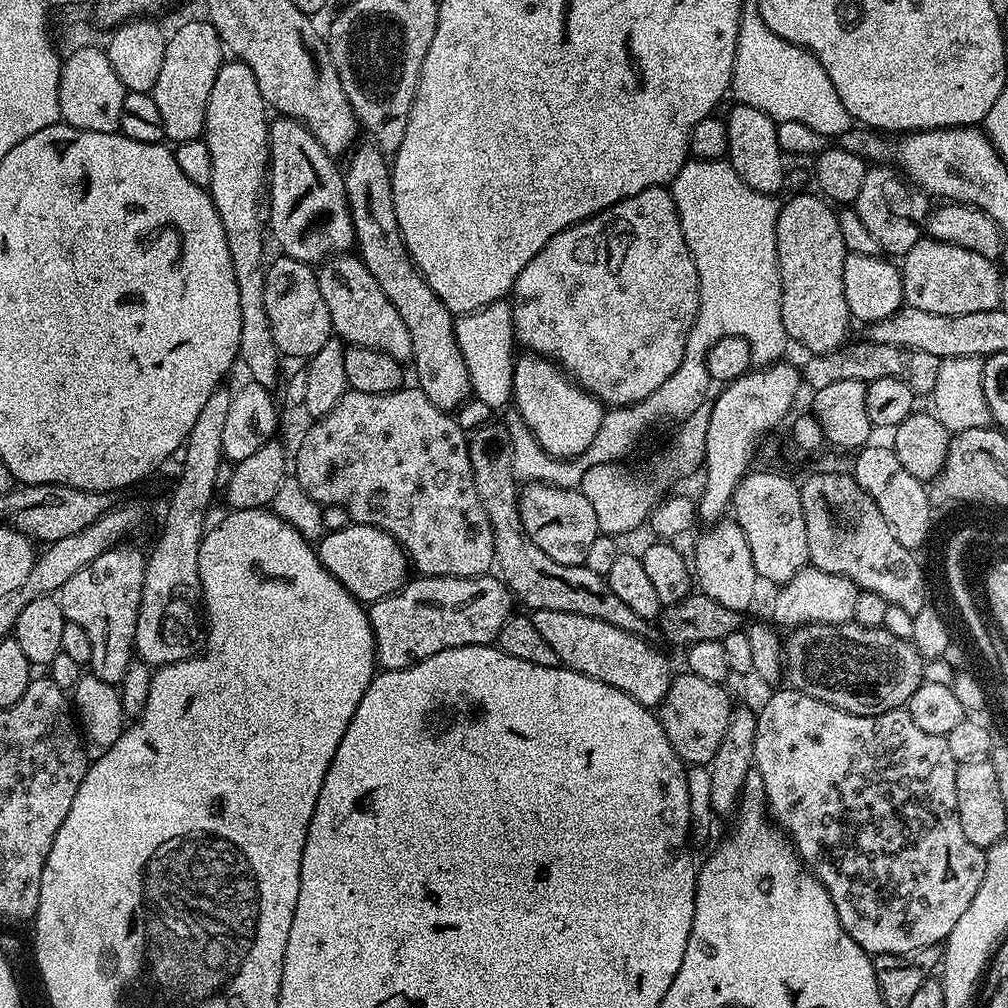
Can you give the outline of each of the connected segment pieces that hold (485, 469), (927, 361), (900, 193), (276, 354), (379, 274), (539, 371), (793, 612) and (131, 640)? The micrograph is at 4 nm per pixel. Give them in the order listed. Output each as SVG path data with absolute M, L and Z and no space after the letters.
M496 423L484 424L468 436L468 453L474 474L474 490L478 490L478 498L482 498L482 506L486 506L486 514L490 518L490 524L494 530L495 567L498 572L500 568L499 575L507 584L509 592L519 603L521 600L528 607L525 609L528 610L541 608L542 610L558 610L566 614L582 614L590 618L598 618L602 622L610 622L610 626L618 626L618 630L633 632L635 636L651 637L652 628L654 632L653 621L642 618L642 614L634 614L634 610L630 610L630 606L626 606L626 602L622 602L622 598L618 598L618 594L614 594L614 590L610 590L607 576L594 574L594 570L585 568L583 564L562 566L558 562L554 562L554 558L550 558L550 554L546 554L543 550L538 550L538 546L534 546L534 542L528 537L522 526L520 517L521 489L518 487L518 481L514 474L514 442L510 442L507 423Z
M862 340L858 343L849 343L846 347L837 348L831 353L811 355L803 365L802 376L805 383L811 385L813 391L830 386L836 381L862 381L868 383L883 376L893 376L912 387L917 394L930 394L934 390L934 382L938 382L938 370L941 359L934 354L913 352L911 348L886 346L885 343L874 343Z
M872 166L869 167L866 179L862 182L862 190L858 190L854 207L858 218L862 218L866 230L870 230L874 238L878 238L881 249L889 257L902 258L922 239L922 229L927 225L930 211L928 201L930 196L920 188L905 183L895 167Z
M239 58L229 59L220 65L218 78L214 78L214 90L210 90L210 102L206 106L206 122L202 138L214 162L214 178L210 195L222 218L222 230L226 230L226 246L230 246L230 258L234 262L234 278L238 282L238 302L242 310L242 338L238 360L241 365L244 363L245 370L252 375L249 376L251 383L272 390L280 380L282 354L274 342L274 334L270 330L270 317L266 315L264 305L266 220L262 215L262 204L260 208L260 199L263 196L265 199L266 181L270 176L270 112L258 90L254 70L250 70L250 66L246 66Z
M371 142L362 144L351 149L350 155L347 157L347 160L349 159L348 168L346 164L343 169L344 193L348 199L348 209L356 235L355 251L366 266L366 270L370 270L370 274L374 274L378 286L382 286L382 294L386 294L386 298L390 298L390 302L394 302L394 310L398 310L398 314L402 314L402 322L406 322L406 330L410 330L410 342L412 343L410 364L411 367L416 367L417 381L415 380L415 383L420 391L426 394L426 398L430 398L430 402L434 402L434 406L438 406L443 412L455 413L472 396L472 387L470 386L470 374L466 374L466 358L462 358L462 350L458 350L454 314L442 302L442 298L438 298L438 294L434 294L434 290L430 290L426 278L416 268L412 255L406 250L398 226L398 214L394 214L392 174L385 153Z
M535 354L516 356L511 403L544 453L557 460L575 460L583 456L594 442L606 411L605 405L580 387L555 360Z
M805 566L789 581L779 585L777 592L780 593L772 604L771 619L781 629L786 628L784 630L800 628L805 624L846 624L852 620L854 602L860 591L850 578Z
M113 546L98 554L90 566L82 566L70 582L60 587L58 599L65 621L82 626L90 637L90 672L91 675L102 678L102 682L119 685L126 674L126 666L134 659L134 645L136 642L136 623L142 602L142 584L144 582L145 553L136 548L122 548Z

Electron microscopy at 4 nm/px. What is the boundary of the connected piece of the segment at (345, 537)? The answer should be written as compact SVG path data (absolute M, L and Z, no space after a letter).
M348 522L345 528L325 531L318 541L318 551L322 566L326 566L326 570L346 586L348 593L361 602L382 600L410 579L408 553L386 530L373 524Z

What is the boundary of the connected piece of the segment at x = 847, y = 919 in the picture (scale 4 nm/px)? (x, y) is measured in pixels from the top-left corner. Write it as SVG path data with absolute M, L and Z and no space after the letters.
M780 686L773 692L776 693L756 712L754 768L764 786L771 819L791 840L796 855L808 871L820 879L822 886L830 894L834 910L838 912L838 922L842 922L846 934L850 934L850 938L854 938L854 942L858 942L858 946L862 946L862 950L871 957L891 952L895 956L907 956L947 940L950 930L954 930L958 918L962 918L962 913L966 911L966 906L970 906L974 894L978 894L978 886L982 886L982 874L986 874L985 849L974 846L974 842L970 842L970 838L962 834L962 822L956 813L958 765L954 754L950 754L948 737L926 734L926 730L915 725L903 707L879 712L876 716L859 716L836 709L791 686Z

